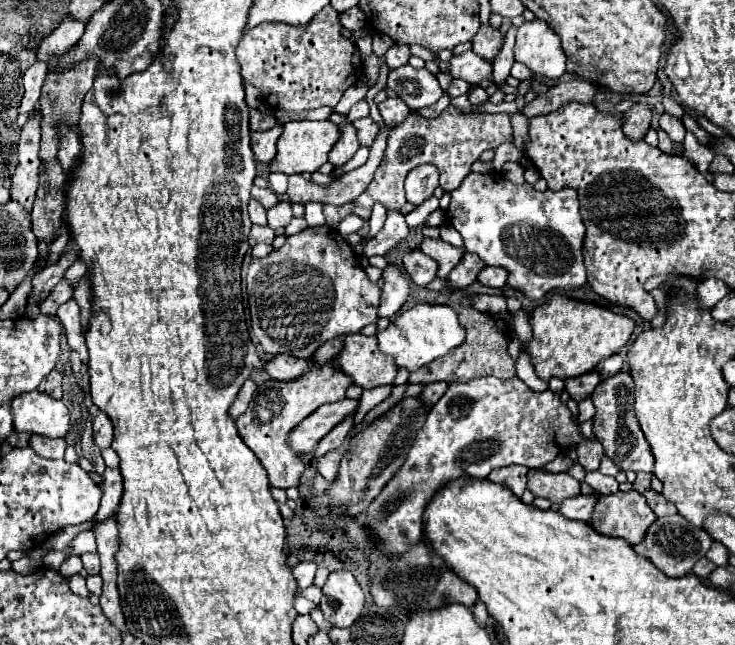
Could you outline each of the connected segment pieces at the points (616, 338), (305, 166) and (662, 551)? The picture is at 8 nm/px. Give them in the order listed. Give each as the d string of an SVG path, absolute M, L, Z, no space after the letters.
M552 295L548 301L536 307L530 315L530 323L534 335L528 343L528 351L532 355L536 375L546 381L550 377L564 379L592 371L598 361L616 355L628 343L636 327L636 321L628 315L620 315L604 305L576 301L564 295Z
M290 121L282 125L284 131L278 139L278 159L270 165L270 171L280 171L286 175L292 173L314 173L320 165L328 161L328 153L334 143L340 139L340 129L332 121Z
M672 515L672 517L660 517L656 519L648 533L646 533L646 539L638 545L634 545L634 551L638 555L644 555L648 557L662 573L666 573L668 577L682 577L682 575L688 575L694 567L696 561L700 561L702 557L706 557L708 549L712 545L712 537L706 535L704 529L698 529L698 527L692 527L682 515Z

